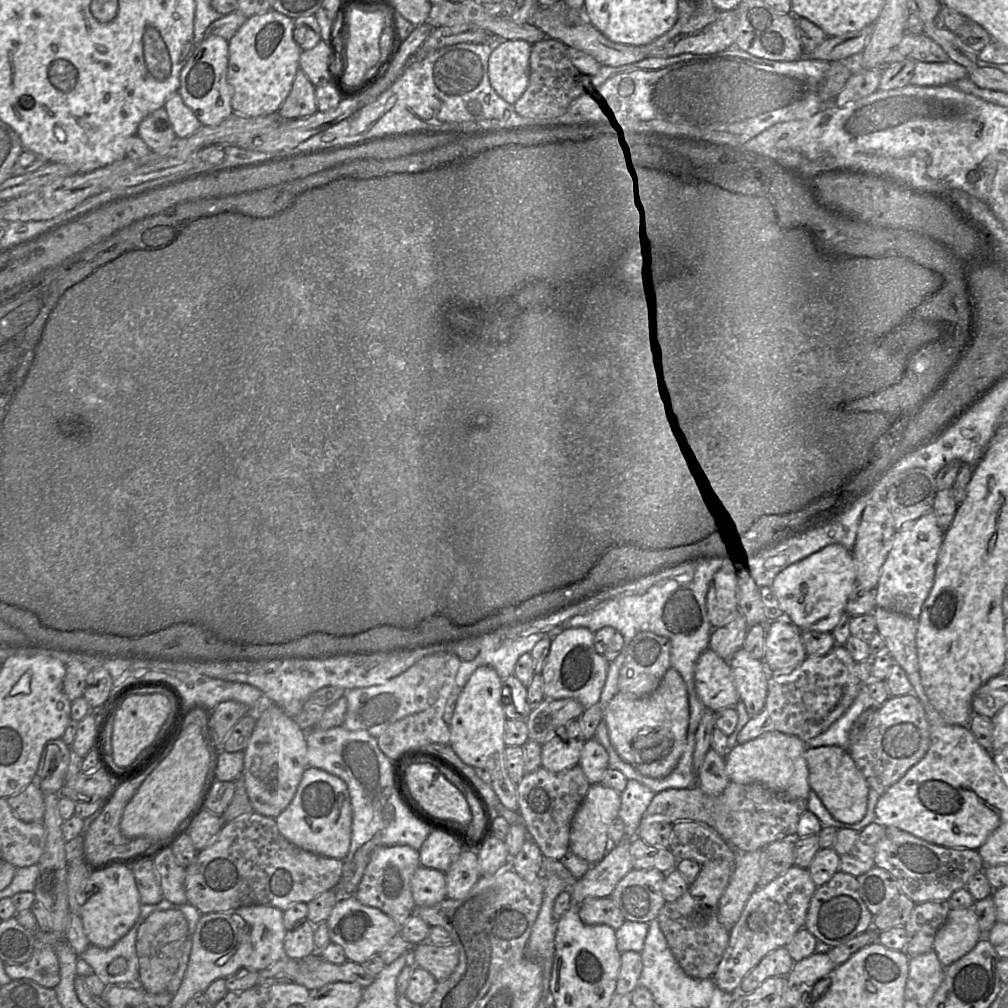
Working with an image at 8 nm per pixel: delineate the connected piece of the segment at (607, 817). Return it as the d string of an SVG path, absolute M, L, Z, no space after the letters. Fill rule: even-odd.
M601 783L590 785L571 822L569 852L584 859L591 865L597 864L604 858L610 849L609 828L618 817L621 803L620 794Z

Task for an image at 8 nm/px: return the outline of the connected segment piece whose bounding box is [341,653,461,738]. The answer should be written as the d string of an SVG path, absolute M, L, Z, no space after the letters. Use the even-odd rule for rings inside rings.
M436 653L423 657L405 672L383 684L346 690L344 697L347 700L347 710L341 726L349 731L367 731L377 738L388 726L406 716L426 710L435 710L437 714L443 716L447 700L455 685L460 663L461 660L456 655Z

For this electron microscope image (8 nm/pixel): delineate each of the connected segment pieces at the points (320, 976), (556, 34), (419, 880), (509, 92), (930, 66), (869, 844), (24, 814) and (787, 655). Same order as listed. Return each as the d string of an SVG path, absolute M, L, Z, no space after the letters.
M313 952L300 960L295 983L304 986L309 991L338 981L355 982L364 988L370 985L376 976L366 971L359 963L347 960L342 964L333 964Z
M536 9L527 23L542 30L547 38L558 40L567 47L575 48L591 55L600 65L618 67L639 62L646 57L643 47L614 43L588 21L580 22L576 25L565 25L547 11Z
M418 866L411 882L411 892L416 906L432 906L446 898L445 872Z
M497 38L484 43L491 47L485 60L485 77L503 101L513 104L528 84L532 44Z
M951 60L943 63L916 61L910 84L922 87L949 85L967 77L966 67Z
M877 822L862 829L851 850L840 856L839 871L857 878L875 867L877 845L884 836L885 829Z
M36 781L7 800L18 819L24 822L42 822L45 812L44 793Z
M787 619L768 623L763 661L772 674L789 673L806 657L801 630L798 627Z

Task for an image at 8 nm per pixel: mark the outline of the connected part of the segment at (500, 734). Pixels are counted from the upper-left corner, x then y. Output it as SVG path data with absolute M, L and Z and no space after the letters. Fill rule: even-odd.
M480 666L472 673L456 701L449 725L449 745L466 765L486 769L500 802L509 810L518 811L517 785L508 776L504 760L507 717L501 704L502 681L489 666Z

